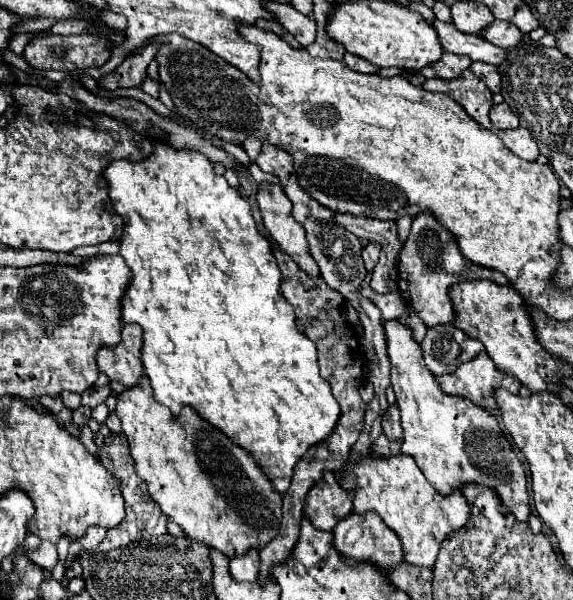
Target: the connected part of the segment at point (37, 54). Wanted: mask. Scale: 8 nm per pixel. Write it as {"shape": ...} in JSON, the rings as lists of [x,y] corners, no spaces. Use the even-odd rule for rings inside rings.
{"shape":[[[47,35],[35,37],[23,51],[25,61],[33,69],[57,69],[57,71],[87,71],[101,67],[109,61],[111,51],[93,41],[89,35]]]}

